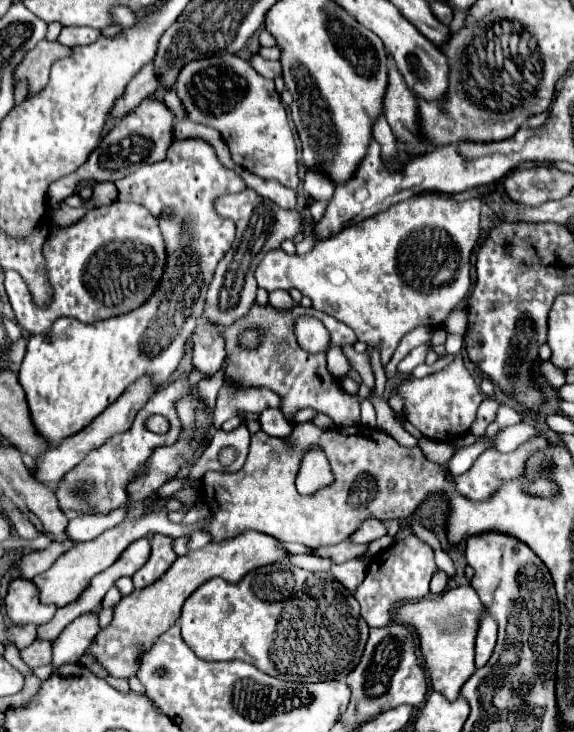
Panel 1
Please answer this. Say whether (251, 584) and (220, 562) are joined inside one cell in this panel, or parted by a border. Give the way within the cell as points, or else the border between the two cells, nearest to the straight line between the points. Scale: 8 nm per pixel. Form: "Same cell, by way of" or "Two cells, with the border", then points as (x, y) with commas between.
Two cells, with the border (179, 621), (185, 600), (205, 582), (219, 577), (231, 584), (239, 583), (249, 572), (257, 568), (288, 561)

